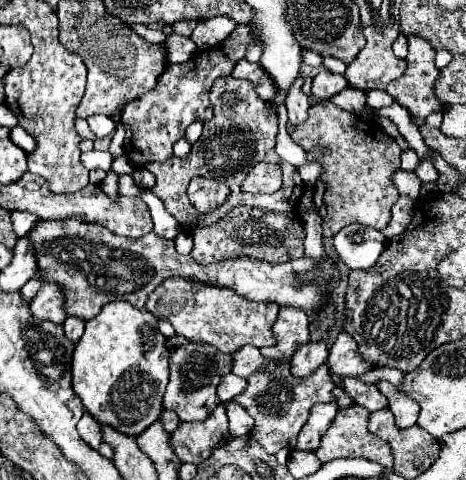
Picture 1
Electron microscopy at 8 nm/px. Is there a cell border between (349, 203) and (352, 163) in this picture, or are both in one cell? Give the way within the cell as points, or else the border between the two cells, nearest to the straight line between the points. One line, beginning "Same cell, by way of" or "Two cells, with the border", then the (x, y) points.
Same cell, by way of (352, 184)

